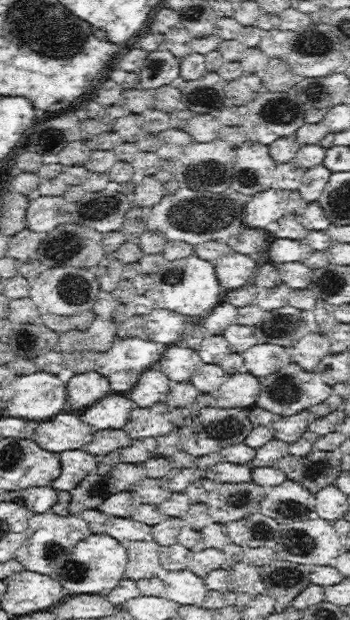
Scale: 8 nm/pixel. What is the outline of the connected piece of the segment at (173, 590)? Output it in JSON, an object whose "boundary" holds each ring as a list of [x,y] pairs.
{"boundary":[[[190,567],[183,570],[171,570],[163,573],[165,596],[179,604],[203,604],[205,583]]]}

